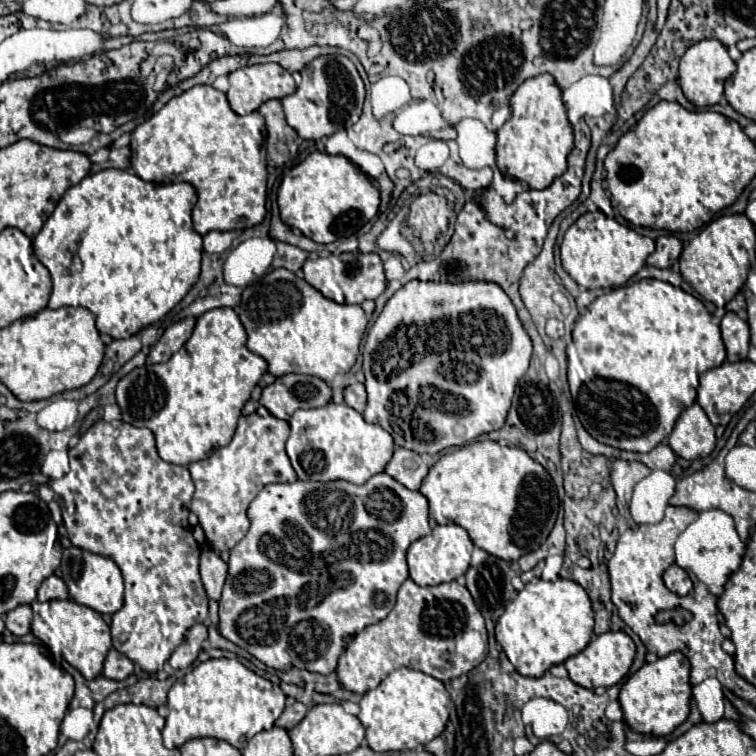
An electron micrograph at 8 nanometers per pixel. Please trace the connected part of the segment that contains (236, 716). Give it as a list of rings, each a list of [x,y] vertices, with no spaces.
[[[236,657],[208,659],[170,687],[166,703],[170,713],[162,729],[164,745],[172,749],[182,747],[190,739],[214,737],[228,741],[232,747],[242,751],[256,733],[274,727],[274,721],[284,711],[284,701],[286,695],[280,685],[256,675]]]

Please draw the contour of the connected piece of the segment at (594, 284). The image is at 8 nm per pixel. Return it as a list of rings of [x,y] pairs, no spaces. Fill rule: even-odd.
[[[602,211],[584,213],[576,223],[570,225],[570,229],[564,235],[564,241],[560,245],[562,251],[562,265],[566,273],[582,287],[586,289],[608,289],[608,287],[622,287],[630,277],[634,277],[646,263],[646,257],[654,251],[654,241],[650,237],[644,237],[636,231],[632,231],[626,225],[620,225],[614,215],[608,216]]]

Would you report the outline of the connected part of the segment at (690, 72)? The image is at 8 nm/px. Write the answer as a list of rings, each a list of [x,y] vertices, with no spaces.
[[[704,39],[692,45],[680,59],[680,75],[678,83],[686,95],[686,99],[696,107],[716,105],[724,95],[724,81],[736,71],[736,63],[730,59],[728,49],[716,39]]]

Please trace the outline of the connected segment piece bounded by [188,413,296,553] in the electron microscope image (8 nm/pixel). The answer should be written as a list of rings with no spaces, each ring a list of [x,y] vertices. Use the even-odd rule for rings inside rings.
[[[252,413],[248,417],[240,417],[236,433],[226,447],[216,449],[208,459],[196,461],[188,467],[196,487],[190,509],[198,515],[208,545],[216,553],[230,551],[242,539],[242,535],[246,535],[246,531],[250,529],[246,511],[264,485],[296,481],[296,473],[284,451],[288,433],[288,423],[272,415],[262,417],[258,413]]]

